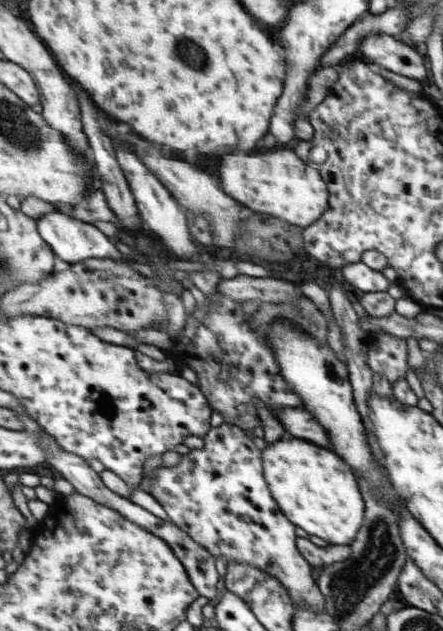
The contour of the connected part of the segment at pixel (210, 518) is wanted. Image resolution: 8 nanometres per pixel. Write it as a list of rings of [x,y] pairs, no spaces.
[[[226,422],[218,427],[211,427],[203,439],[202,448],[180,451],[180,462],[175,467],[170,468],[163,464],[156,470],[154,477],[144,476],[152,481],[150,494],[165,508],[169,519],[201,544],[211,556],[222,556],[229,563],[245,562],[255,566],[282,583],[293,605],[308,605],[318,612],[325,612],[323,593],[312,578],[313,568],[310,568],[310,564],[296,550],[296,532],[292,532],[292,522],[287,520],[278,507],[274,494],[270,493],[264,479],[261,450],[245,429]]]

